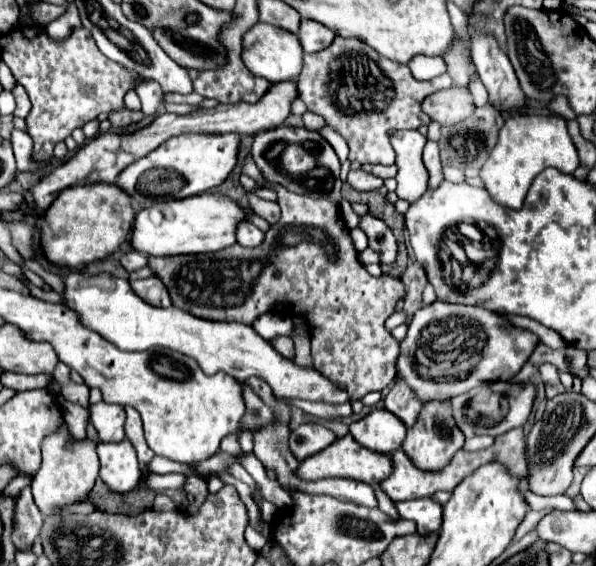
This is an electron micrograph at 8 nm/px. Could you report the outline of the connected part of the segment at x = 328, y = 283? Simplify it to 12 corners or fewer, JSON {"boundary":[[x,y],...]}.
{"boundary":[[279,196],[261,246],[149,256],[173,306],[305,316],[351,400],[397,376],[407,286],[361,266],[339,206]]}

